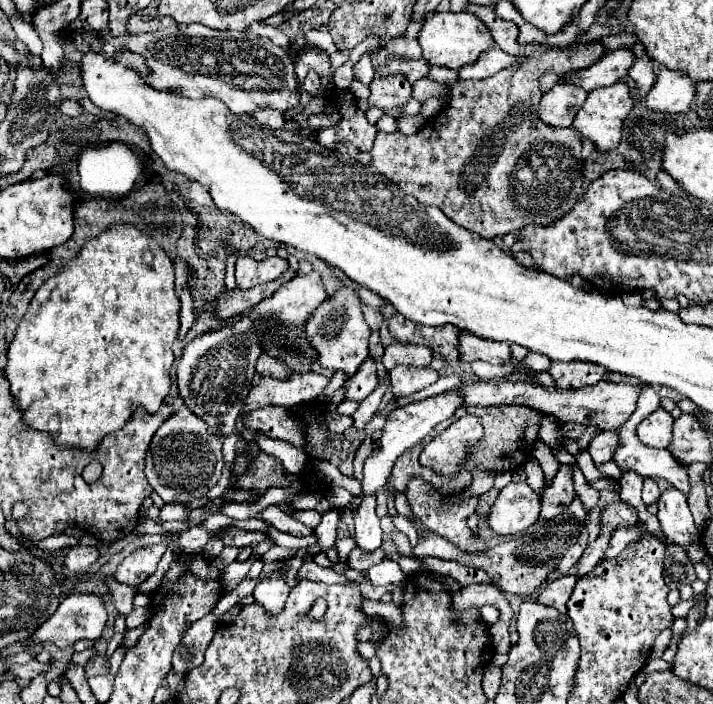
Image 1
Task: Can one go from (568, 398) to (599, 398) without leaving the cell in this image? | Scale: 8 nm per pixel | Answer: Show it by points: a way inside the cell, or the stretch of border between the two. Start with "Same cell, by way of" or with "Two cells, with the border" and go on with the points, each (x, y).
Same cell, by way of (584, 401)

